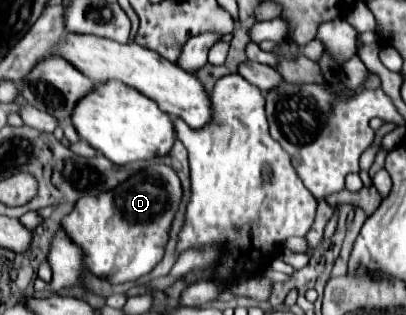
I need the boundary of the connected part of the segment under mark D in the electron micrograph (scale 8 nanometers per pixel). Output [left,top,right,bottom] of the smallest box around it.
[61,160,183,284]

